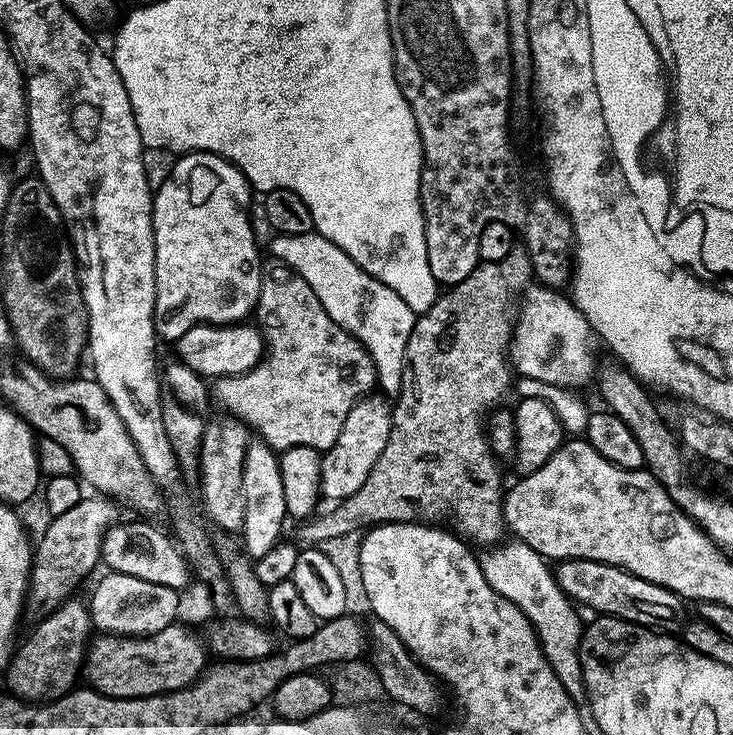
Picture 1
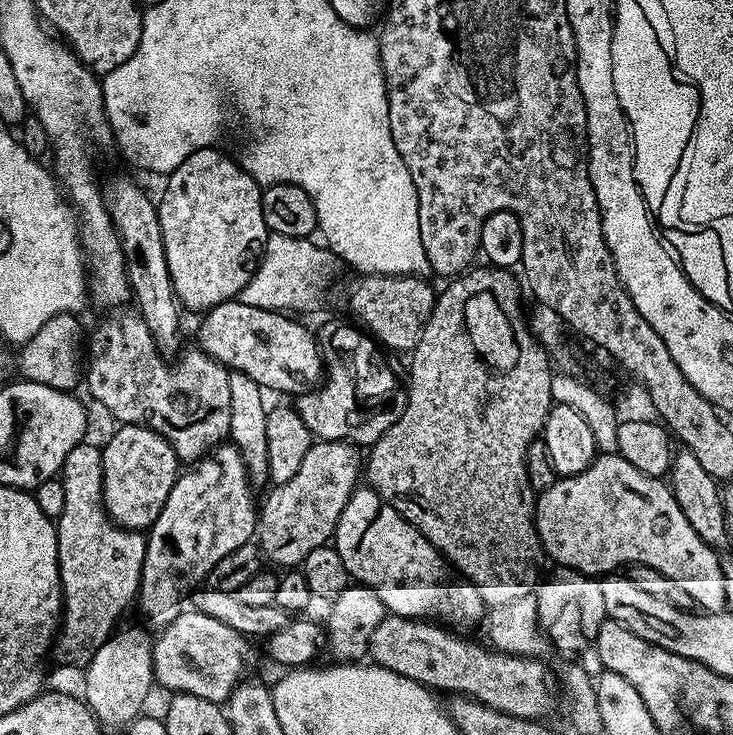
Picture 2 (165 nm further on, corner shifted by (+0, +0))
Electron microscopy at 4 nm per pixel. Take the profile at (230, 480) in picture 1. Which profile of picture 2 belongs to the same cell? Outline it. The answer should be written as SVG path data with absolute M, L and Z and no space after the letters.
M121 306L109 311L108 316L92 332L86 344L86 386L88 392L120 424L143 424L164 436L182 462L195 462L207 456L217 444L229 439L230 382L229 369L207 356L198 346L185 347L171 362L160 355L154 338L139 311L132 306Z

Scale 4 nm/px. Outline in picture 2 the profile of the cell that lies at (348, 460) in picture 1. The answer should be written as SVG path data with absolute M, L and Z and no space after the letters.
M320 440L319 442L314 442L310 446L310 450L306 450L306 458L302 458L302 466L298 466L298 474L294 474L294 478L290 478L290 482L273 487L271 489L273 492L270 493L265 500L262 500L262 507L258 512L258 547L262 553L263 559L267 561L267 563L269 560L270 563L277 564L277 566L272 566L280 570L295 569L297 566L303 565L304 559L310 554L310 550L325 547L325 545L333 539L338 518L342 514L346 502L352 497L353 492L355 492L358 487L358 481L356 481L356 479L358 479L359 476L361 479L362 476L362 456L356 453L356 448L357 445L348 440Z

